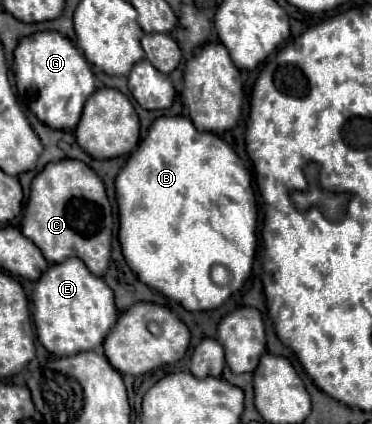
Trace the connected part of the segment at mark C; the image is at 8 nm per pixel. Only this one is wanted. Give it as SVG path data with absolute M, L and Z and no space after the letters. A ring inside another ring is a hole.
M79 159L47 163L31 183L29 203L23 213L21 231L29 237L51 263L79 257L91 273L103 275L111 257L113 215L103 181Z

